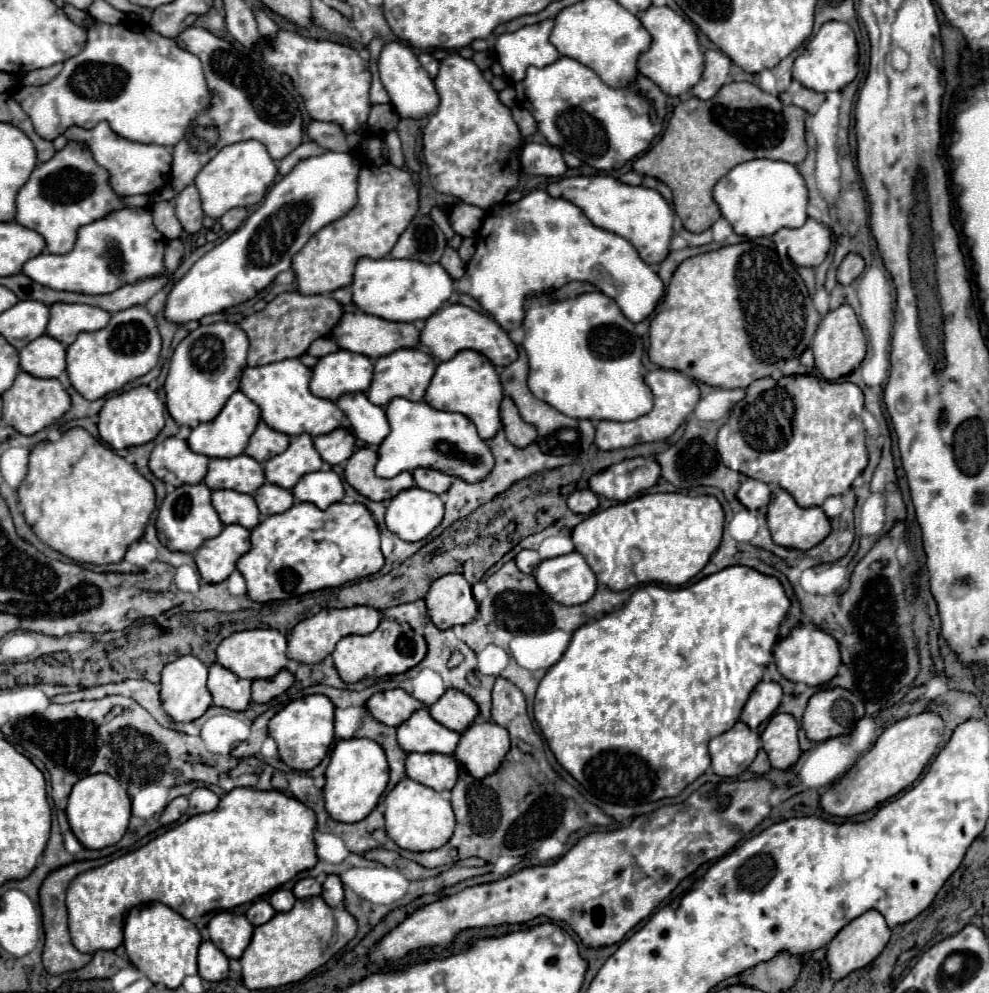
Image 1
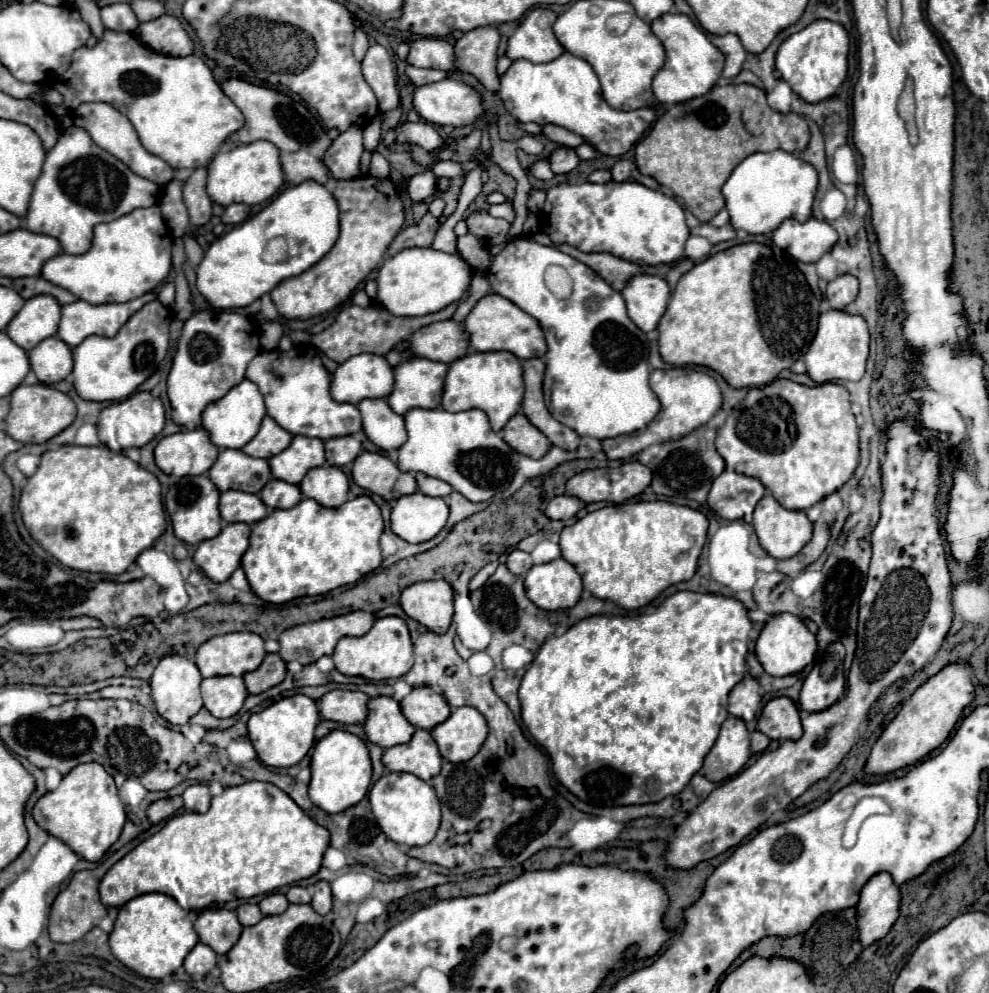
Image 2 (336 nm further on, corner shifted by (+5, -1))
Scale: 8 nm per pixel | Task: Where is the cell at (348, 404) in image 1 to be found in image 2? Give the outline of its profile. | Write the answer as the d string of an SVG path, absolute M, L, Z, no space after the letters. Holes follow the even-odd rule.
M384 398L362 400L358 404L366 436L382 450L396 450L408 440L404 418L388 406Z

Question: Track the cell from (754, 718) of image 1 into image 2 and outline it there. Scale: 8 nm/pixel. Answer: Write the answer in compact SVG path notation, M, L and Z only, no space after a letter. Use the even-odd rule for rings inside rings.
M744 676L730 692L728 712L736 718L742 718L744 722L750 722L756 718L760 698L760 684L752 676Z

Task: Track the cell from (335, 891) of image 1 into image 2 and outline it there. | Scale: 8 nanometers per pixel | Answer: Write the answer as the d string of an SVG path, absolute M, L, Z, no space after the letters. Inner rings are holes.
M316 882L314 884L314 898L312 898L312 908L320 914L326 916L332 910L332 892L328 882Z

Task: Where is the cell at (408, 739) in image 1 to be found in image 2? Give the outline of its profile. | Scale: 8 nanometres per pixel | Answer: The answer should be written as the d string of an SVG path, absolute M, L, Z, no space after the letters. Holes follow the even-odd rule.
M376 696L368 700L368 714L362 726L368 740L380 748L406 744L416 730L400 712L400 704L390 696Z

